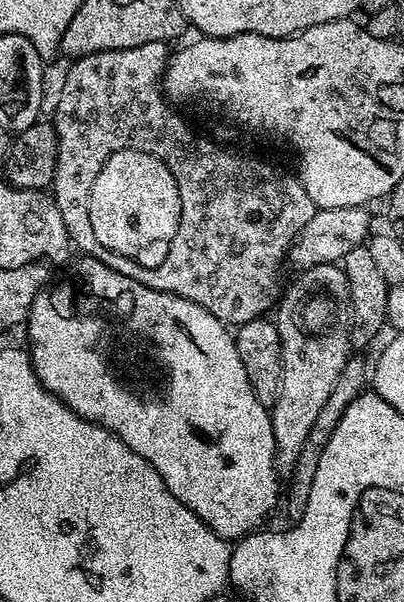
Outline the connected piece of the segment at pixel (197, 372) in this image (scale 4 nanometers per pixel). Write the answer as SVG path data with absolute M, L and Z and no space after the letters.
M97 266L94 267L86 271L86 283L90 287L55 282L53 286L42 290L34 298L24 330L30 334L28 352L36 377L42 382L44 389L52 392L61 403L68 405L68 409L75 411L81 419L87 419L90 423L108 429L113 435L120 437L120 441L124 441L124 445L128 445L132 453L140 453L140 457L144 457L144 461L148 461L148 465L152 465L152 469L160 473L164 485L168 485L168 493L172 493L176 501L188 505L188 509L192 509L196 517L204 520L219 537L227 541L237 541L242 536L259 530L265 524L262 522L269 517L270 510L273 507L277 508L280 503L280 483L278 487L280 471L276 466L278 450L272 433L270 411L264 405L260 405L248 381L248 373L244 373L244 361L240 361L240 353L234 344L231 328L221 323L216 317L212 317L208 309L196 305L196 301L188 301L183 295L173 295L167 291L152 289L128 277L125 270L118 267L102 267L101 271Z

